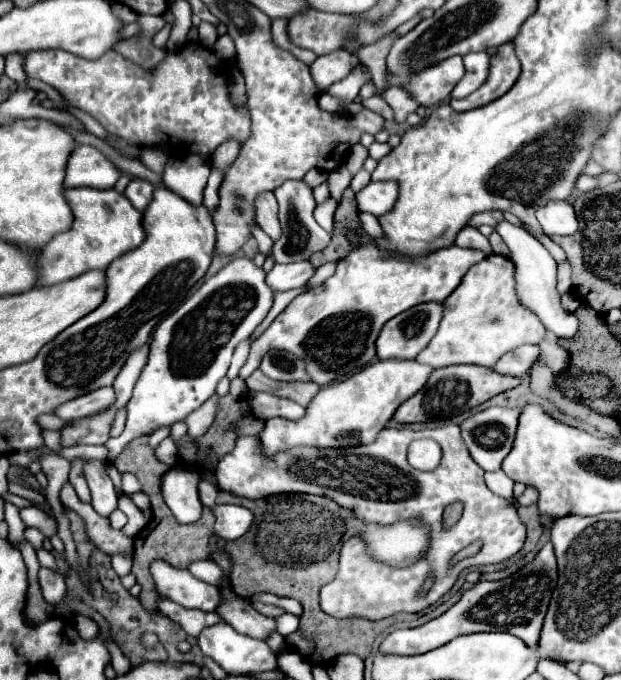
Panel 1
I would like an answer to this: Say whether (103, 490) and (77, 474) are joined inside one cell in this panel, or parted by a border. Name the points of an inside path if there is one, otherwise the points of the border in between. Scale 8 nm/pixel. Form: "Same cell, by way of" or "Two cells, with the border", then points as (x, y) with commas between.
Two cells, with the border (88, 459), (87, 464), (85, 464), (84, 471), (86, 481), (89, 485), (89, 496), (91, 498), (90, 502)

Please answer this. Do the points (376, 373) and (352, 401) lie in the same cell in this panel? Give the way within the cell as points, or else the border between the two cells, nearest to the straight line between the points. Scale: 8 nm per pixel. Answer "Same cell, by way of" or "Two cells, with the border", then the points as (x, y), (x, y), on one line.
Same cell, by way of (370, 395)

